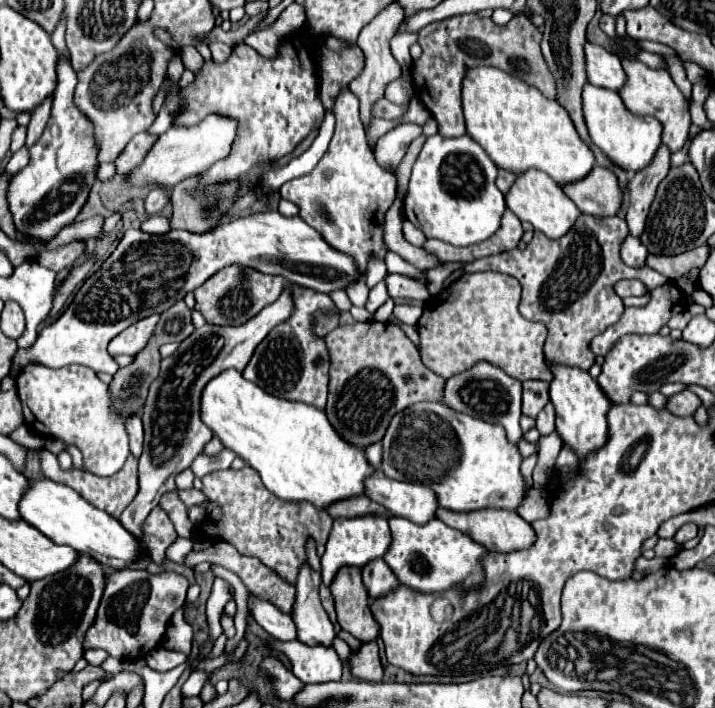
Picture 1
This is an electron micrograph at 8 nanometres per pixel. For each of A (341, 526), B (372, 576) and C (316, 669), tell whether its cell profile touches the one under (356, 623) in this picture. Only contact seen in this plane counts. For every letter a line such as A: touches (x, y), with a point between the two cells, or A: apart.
A: touches (342, 569)
B: touches (364, 585)
C: apart

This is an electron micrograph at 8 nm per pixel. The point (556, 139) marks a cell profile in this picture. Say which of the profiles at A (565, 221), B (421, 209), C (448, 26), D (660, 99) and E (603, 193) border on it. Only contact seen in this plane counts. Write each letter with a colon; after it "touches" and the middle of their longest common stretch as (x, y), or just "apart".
A: touches (545, 173)
B: touches (483, 149)
C: touches (504, 72)
D: apart
E: touches (581, 178)

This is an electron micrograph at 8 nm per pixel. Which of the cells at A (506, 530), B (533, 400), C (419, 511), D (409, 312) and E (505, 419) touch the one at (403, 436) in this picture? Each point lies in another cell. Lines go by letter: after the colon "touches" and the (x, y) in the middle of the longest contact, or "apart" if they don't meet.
A: touches (478, 509)
B: apart
C: touches (413, 482)
D: apart
E: touches (481, 419)

